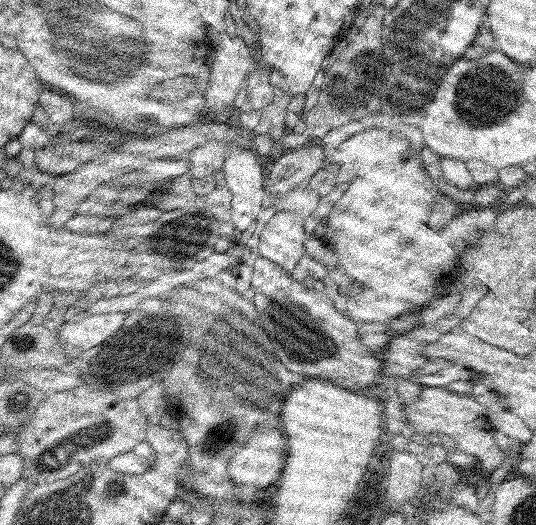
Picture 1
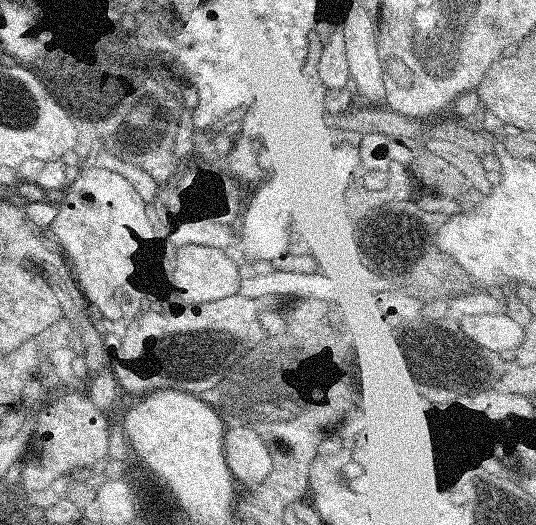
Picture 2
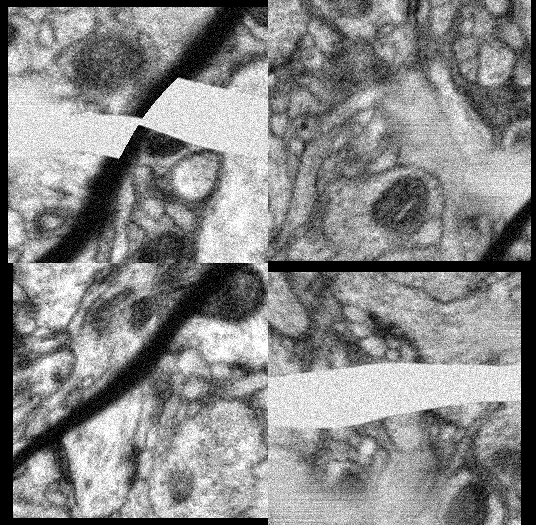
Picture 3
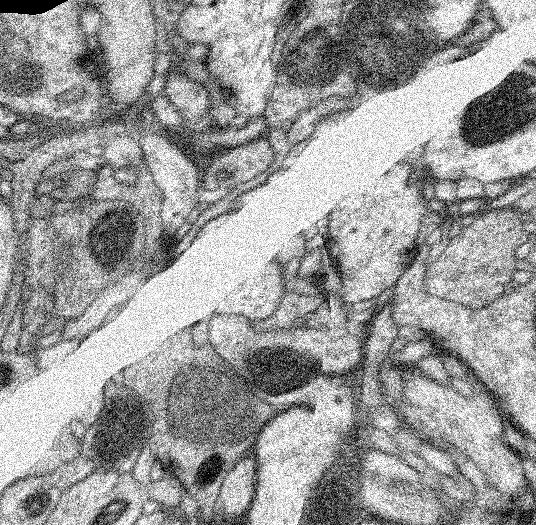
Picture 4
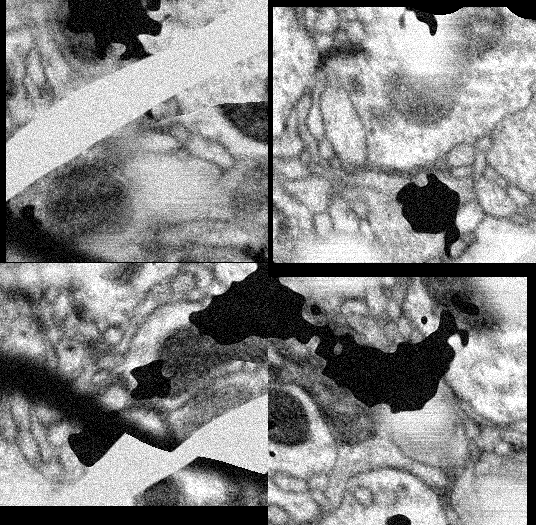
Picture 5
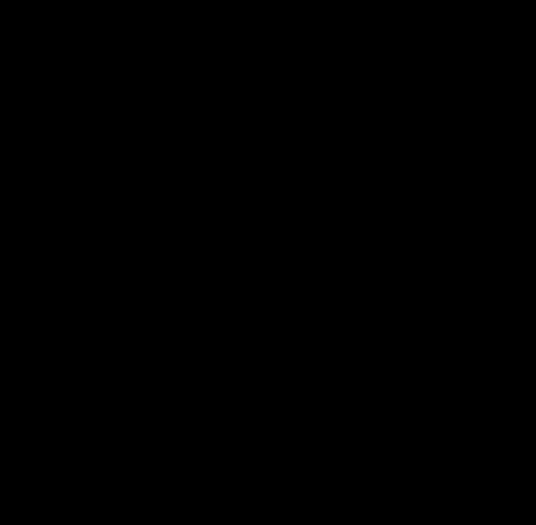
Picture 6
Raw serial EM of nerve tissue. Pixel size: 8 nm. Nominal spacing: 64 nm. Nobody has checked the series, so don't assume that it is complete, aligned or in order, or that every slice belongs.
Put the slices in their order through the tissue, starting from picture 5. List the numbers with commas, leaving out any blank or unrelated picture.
5, 2, 1, 4, 3

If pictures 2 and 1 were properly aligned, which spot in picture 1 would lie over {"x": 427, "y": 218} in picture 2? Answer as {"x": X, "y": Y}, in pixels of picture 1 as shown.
{"x": 149, "y": 228}

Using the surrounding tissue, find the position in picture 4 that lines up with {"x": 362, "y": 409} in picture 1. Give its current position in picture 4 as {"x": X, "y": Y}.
{"x": 336, "y": 393}

